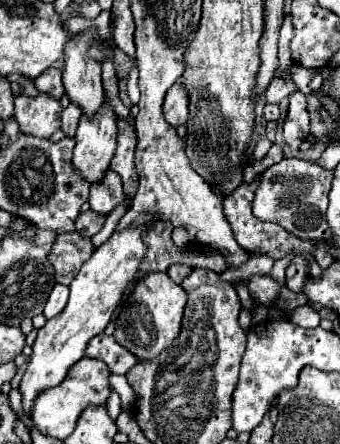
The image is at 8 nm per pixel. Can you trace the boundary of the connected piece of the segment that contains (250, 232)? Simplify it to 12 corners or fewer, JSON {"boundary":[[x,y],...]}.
{"boundary":[[242,183],[224,197],[224,217],[250,255],[282,259],[312,253],[276,223],[252,215],[256,183]]}

